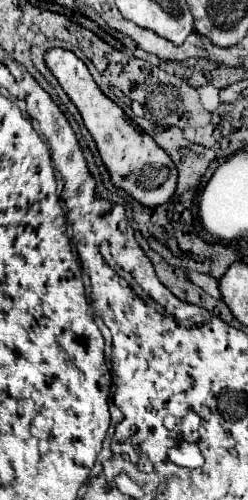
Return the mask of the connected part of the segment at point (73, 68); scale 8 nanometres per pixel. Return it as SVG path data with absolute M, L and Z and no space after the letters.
M49 48L43 60L45 66L51 70L51 74L57 78L57 82L61 84L61 88L65 90L65 94L77 106L85 128L89 130L89 134L97 144L101 160L109 170L111 182L117 188L123 188L143 206L155 208L165 204L175 194L177 186L177 168L173 166L165 150L161 150L149 134L145 134L139 126L135 126L127 118L127 114L99 90L83 60L79 60L73 52L65 48Z

